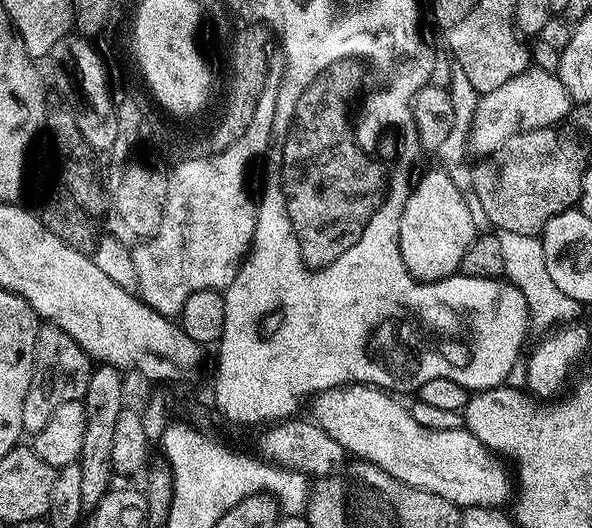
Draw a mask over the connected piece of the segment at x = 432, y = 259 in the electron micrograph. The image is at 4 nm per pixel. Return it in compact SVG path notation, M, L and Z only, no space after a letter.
M432 170L421 178L419 175L418 181L411 187L406 208L400 217L402 260L416 281L437 282L451 278L459 271L462 256L466 256L466 248L470 248L478 236L470 202L469 206L463 192L446 171Z

